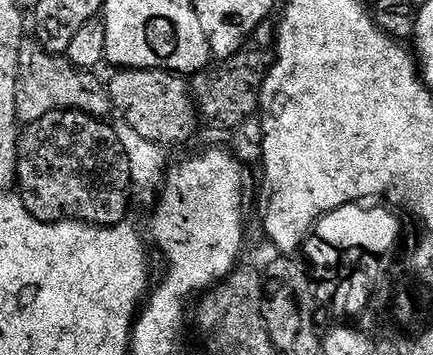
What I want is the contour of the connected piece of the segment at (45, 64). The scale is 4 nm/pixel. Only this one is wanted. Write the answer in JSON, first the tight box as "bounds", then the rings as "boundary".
{"bounds":[18,41,113,125],"boundary":[[[25,41],[18,57],[18,117],[27,125],[55,111],[81,111],[108,117],[113,114],[112,98],[99,74],[78,69],[64,55],[51,55],[41,43]]]}

